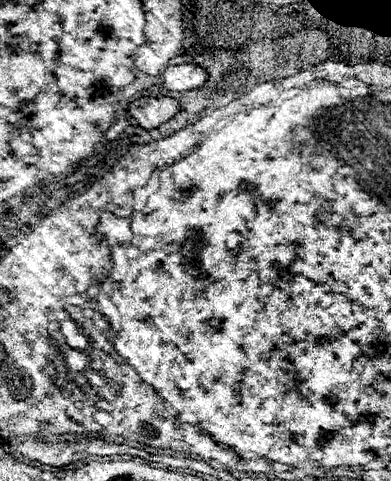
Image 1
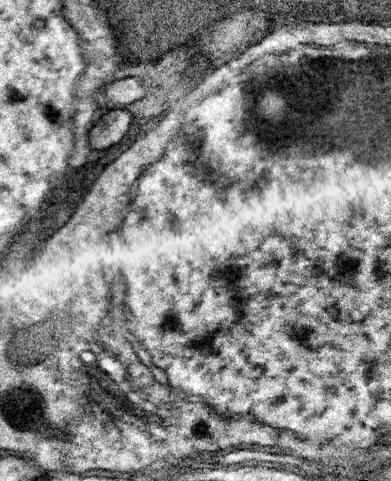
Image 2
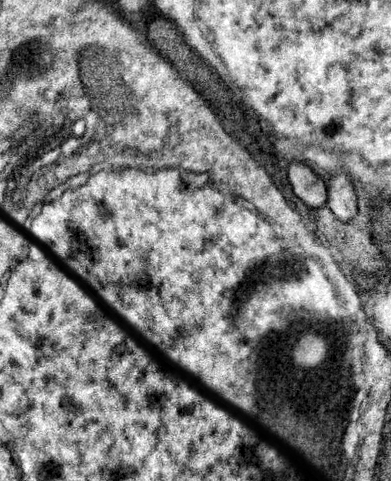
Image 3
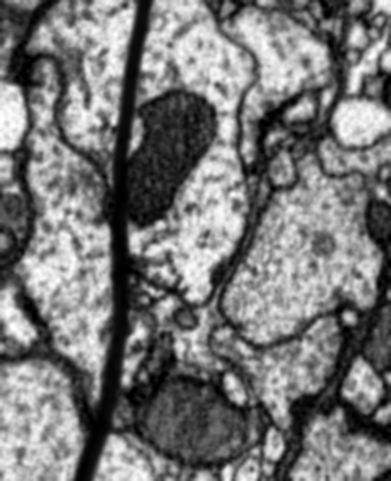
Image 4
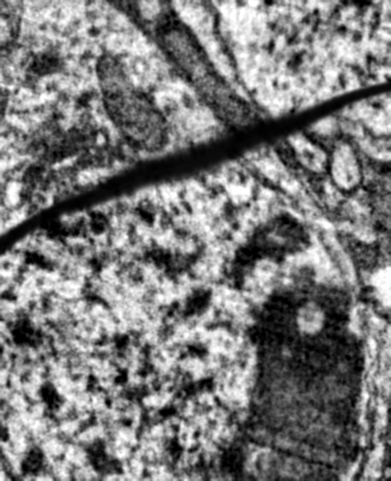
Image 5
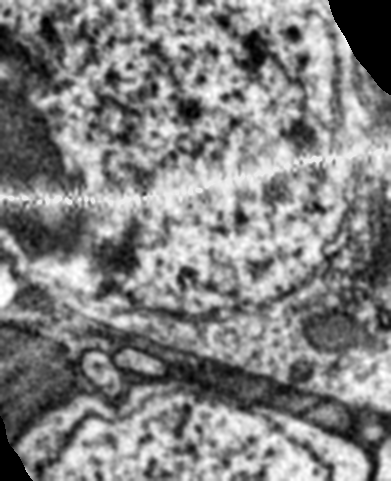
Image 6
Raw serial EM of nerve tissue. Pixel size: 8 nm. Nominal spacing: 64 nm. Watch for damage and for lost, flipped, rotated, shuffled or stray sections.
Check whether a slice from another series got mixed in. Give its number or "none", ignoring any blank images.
4

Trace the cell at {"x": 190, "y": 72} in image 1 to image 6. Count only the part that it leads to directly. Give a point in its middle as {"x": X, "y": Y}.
{"x": 98, "y": 369}

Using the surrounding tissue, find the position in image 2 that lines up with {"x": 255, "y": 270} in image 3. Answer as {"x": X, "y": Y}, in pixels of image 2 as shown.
{"x": 196, "y": 170}

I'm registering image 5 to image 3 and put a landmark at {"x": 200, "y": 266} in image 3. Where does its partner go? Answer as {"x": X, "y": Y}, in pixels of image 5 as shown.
{"x": 203, "y": 228}

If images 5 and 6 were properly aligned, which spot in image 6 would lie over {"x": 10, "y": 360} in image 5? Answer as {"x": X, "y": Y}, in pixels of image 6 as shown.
{"x": 266, "y": 29}

